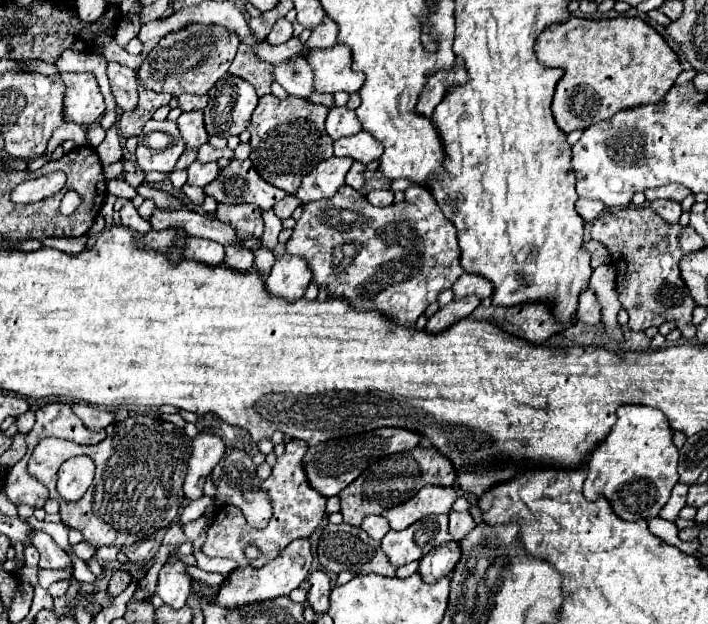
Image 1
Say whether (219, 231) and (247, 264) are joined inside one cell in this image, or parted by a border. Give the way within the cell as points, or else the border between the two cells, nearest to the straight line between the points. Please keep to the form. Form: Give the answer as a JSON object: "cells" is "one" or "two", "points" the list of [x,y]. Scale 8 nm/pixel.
{"cells":"two","points":[[226,247],[242,247],[242,249],[249,249],[253,251]]}

